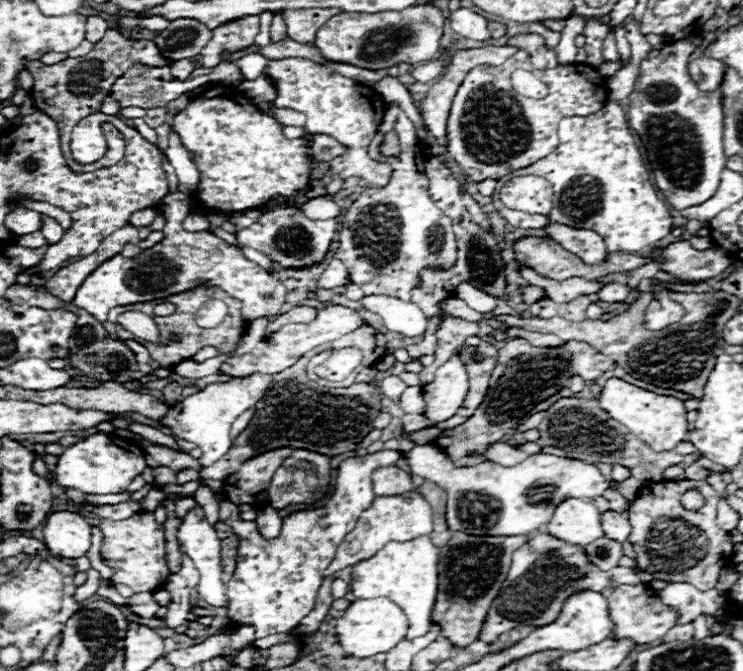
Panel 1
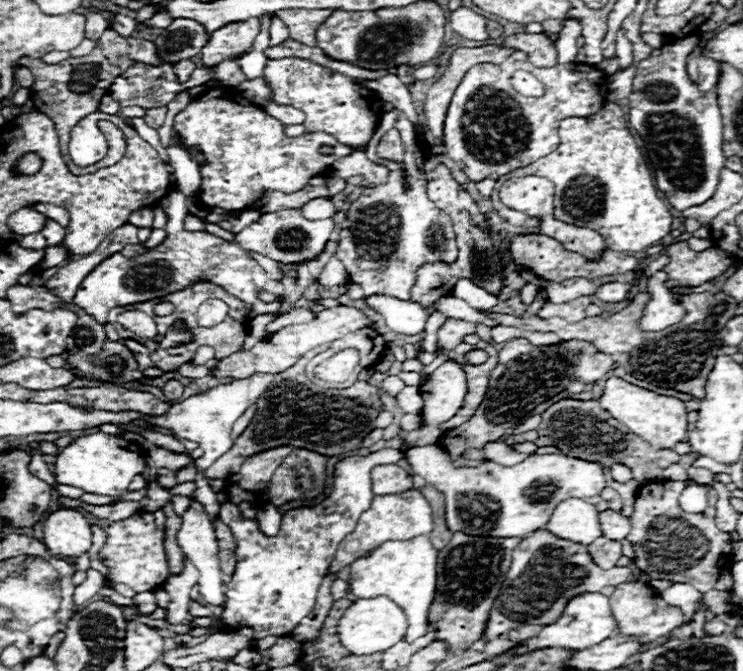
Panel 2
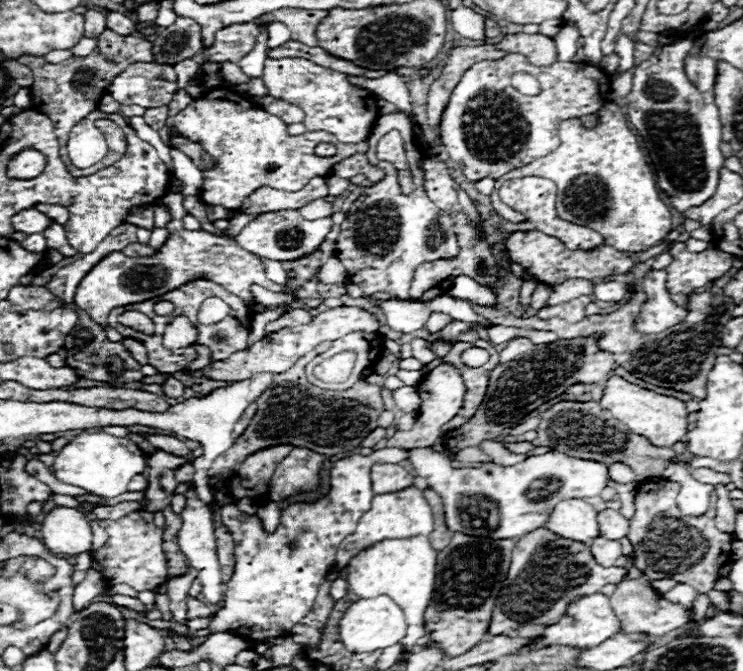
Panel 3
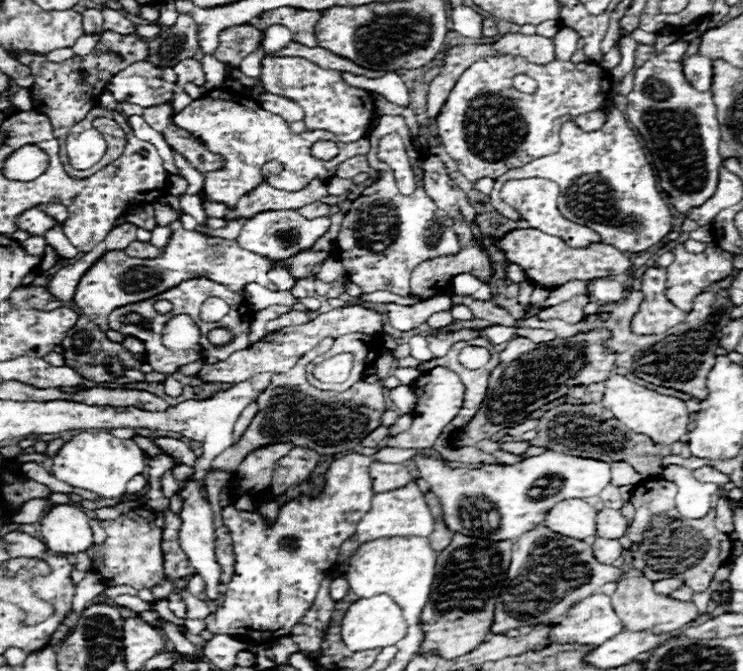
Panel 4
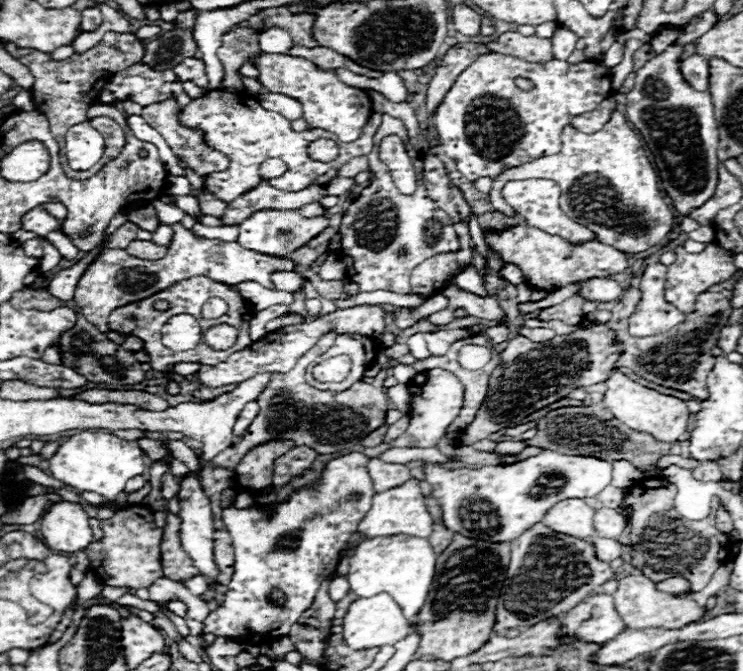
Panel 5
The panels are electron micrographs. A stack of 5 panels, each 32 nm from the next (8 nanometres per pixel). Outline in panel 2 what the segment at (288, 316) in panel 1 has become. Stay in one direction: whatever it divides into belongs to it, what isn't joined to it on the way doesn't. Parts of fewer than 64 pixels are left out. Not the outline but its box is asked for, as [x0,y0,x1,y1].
[266,308,314,334]

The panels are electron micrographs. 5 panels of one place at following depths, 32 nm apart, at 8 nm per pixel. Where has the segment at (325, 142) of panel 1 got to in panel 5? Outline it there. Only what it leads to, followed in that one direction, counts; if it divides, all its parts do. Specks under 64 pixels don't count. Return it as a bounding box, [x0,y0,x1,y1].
[182,89,382,202]

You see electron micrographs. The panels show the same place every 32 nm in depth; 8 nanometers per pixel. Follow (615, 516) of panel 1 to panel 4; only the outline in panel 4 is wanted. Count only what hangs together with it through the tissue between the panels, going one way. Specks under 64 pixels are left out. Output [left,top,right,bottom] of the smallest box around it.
[596,508,628,540]

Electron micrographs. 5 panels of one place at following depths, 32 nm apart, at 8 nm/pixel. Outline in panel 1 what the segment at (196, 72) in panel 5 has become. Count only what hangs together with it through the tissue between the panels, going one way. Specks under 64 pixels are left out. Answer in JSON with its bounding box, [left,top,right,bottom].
[172,60,194,80]

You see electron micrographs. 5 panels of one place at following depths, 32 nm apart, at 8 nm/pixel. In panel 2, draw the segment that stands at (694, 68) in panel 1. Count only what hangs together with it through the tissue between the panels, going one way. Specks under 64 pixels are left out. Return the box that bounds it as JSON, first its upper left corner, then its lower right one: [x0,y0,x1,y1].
[686,58,720,92]

